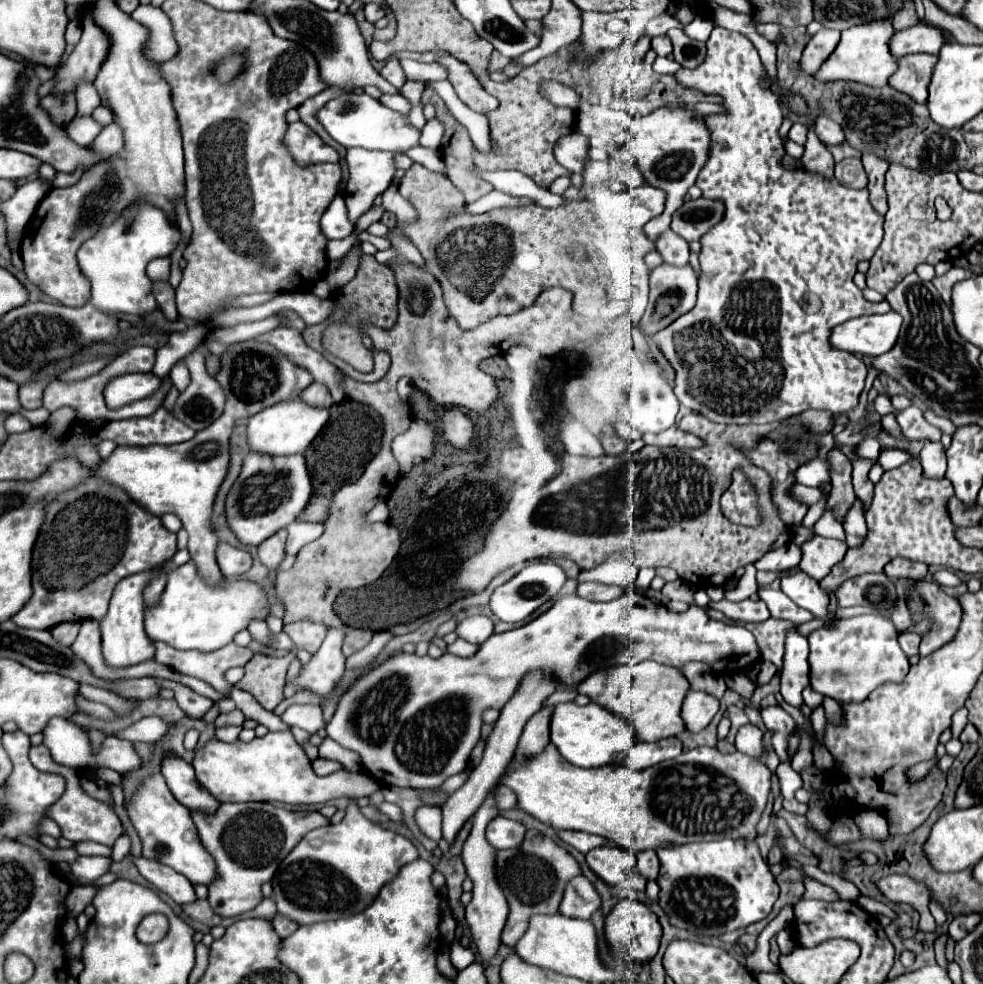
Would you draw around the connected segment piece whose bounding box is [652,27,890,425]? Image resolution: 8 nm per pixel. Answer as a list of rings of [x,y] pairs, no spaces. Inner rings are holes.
[[[716,27],[706,41],[708,53],[706,61],[694,69],[686,71],[680,69],[676,71],[676,81],[690,87],[698,89],[706,95],[720,95],[724,101],[720,103],[726,111],[716,113],[716,115],[704,115],[704,125],[710,131],[710,149],[708,149],[708,163],[700,169],[700,175],[696,179],[696,187],[702,191],[704,199],[720,199],[724,203],[724,219],[718,223],[718,227],[712,227],[706,235],[702,235],[702,251],[700,251],[700,277],[698,277],[698,301],[692,311],[680,315],[674,323],[670,323],[666,329],[656,333],[652,337],[654,345],[658,351],[666,357],[666,361],[672,365],[676,379],[674,379],[674,393],[680,399],[680,403],[692,411],[698,411],[712,423],[726,423],[726,425],[746,425],[746,423],[770,423],[776,419],[790,417],[792,411],[806,411],[806,409],[828,409],[832,413],[846,413],[854,409],[860,401],[860,393],[864,391],[868,367],[863,360],[857,358],[854,354],[845,351],[834,351],[828,343],[830,329],[836,327],[838,323],[844,323],[854,317],[862,315],[876,315],[876,313],[888,313],[890,305],[888,303],[870,303],[862,297],[862,291],[854,285],[852,277],[856,273],[856,263],[862,259],[870,259],[878,245],[882,243],[882,223],[884,217],[880,217],[870,201],[868,201],[868,189],[850,189],[840,185],[836,179],[822,179],[818,175],[810,175],[806,171],[786,171],[780,163],[782,155],[786,153],[782,147],[782,141],[778,137],[778,129],[782,123],[782,111],[778,107],[778,97],[770,89],[760,87],[760,77],[764,73],[762,61],[758,57],[756,47],[752,41],[736,31],[720,29]],[[736,353],[744,357],[746,361],[736,361]]]

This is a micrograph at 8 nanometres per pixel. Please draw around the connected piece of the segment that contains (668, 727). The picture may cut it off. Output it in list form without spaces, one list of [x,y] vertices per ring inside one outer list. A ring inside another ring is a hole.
[[[644,661],[632,667],[616,665],[592,673],[576,689],[578,693],[588,695],[594,703],[606,707],[608,711],[626,717],[632,723],[640,741],[658,741],[664,737],[674,737],[686,729],[680,711],[690,683],[676,667],[660,665],[656,661]]]

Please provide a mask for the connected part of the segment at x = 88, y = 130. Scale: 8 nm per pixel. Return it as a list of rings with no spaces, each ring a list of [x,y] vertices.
[[[76,117],[66,125],[66,135],[78,145],[90,145],[90,139],[94,139],[100,129],[102,127],[92,117]]]

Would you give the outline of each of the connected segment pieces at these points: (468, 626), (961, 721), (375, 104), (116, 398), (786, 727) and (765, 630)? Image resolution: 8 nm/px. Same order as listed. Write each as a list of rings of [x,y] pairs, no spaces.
[[[474,615],[474,617],[466,617],[462,623],[458,623],[456,627],[458,637],[482,645],[492,633],[494,633],[494,623],[490,617],[486,615]]]
[[[962,707],[962,709],[956,711],[954,717],[952,717],[952,737],[958,737],[958,735],[962,733],[964,725],[966,725],[966,709]]]
[[[356,91],[342,93],[340,97],[328,101],[316,117],[324,125],[328,135],[346,149],[362,147],[362,149],[374,149],[374,151],[406,153],[408,149],[420,145],[422,131],[412,127],[408,115],[386,107],[378,99],[370,97],[368,93],[358,93],[358,95],[356,95]]]
[[[128,373],[110,381],[104,389],[108,409],[120,409],[128,403],[152,397],[162,387],[162,379],[154,373]]]
[[[780,705],[762,707],[760,713],[762,713],[764,725],[768,727],[768,731],[774,731],[774,737],[772,737],[774,751],[778,753],[780,761],[786,761],[786,757],[788,757],[786,755],[786,737],[796,729],[794,719]]]
[[[768,619],[762,623],[744,623],[744,627],[756,637],[756,643],[762,651],[762,659],[772,661],[776,667],[782,667],[782,655],[784,655],[784,633],[792,627],[790,621],[780,619]]]

